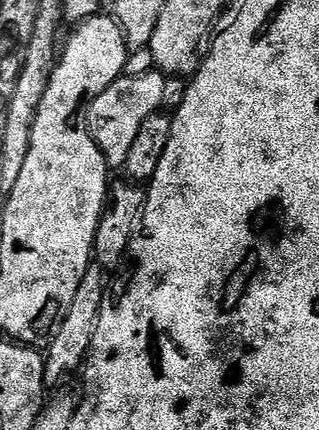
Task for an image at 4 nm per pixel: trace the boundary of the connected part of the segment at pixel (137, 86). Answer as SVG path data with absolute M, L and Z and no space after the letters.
M158 69L146 71L140 75L124 73L87 108L87 123L91 127L91 136L97 141L101 153L106 157L108 168L123 169L125 167L129 149L141 130L141 124L163 107L167 78L168 76Z

